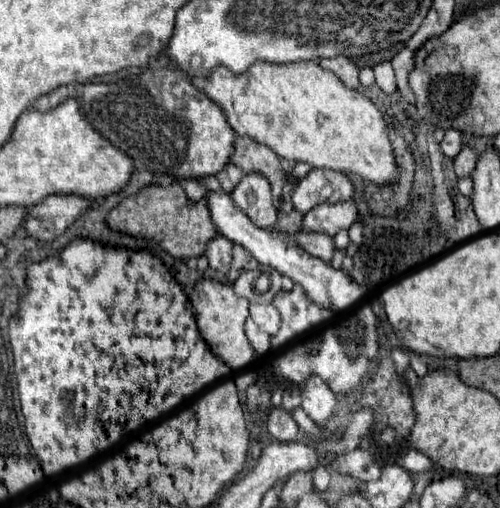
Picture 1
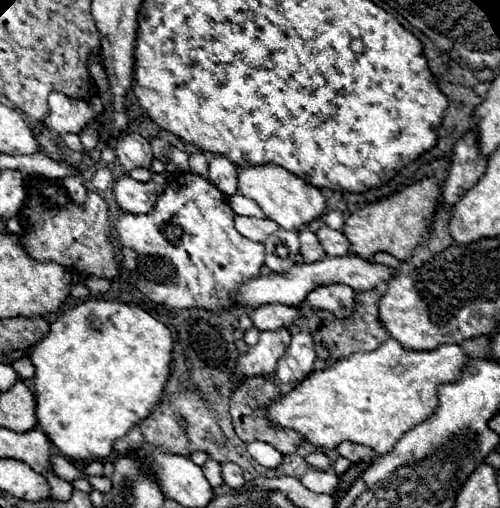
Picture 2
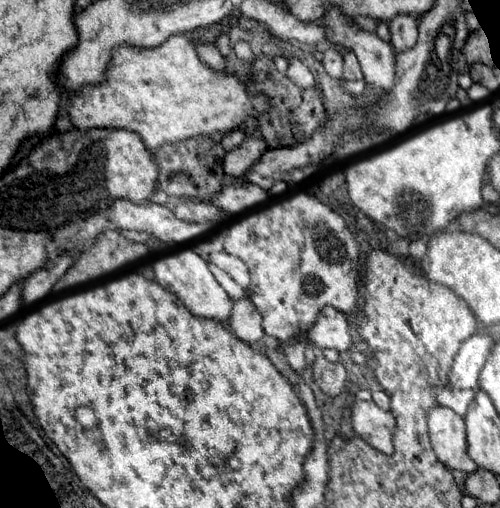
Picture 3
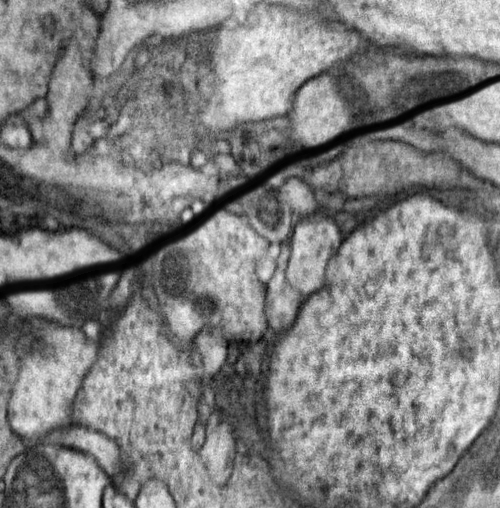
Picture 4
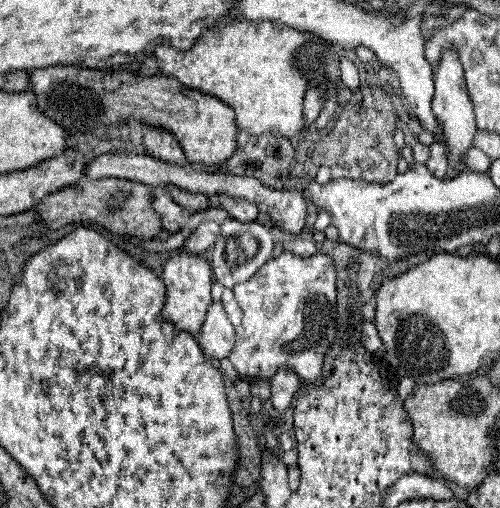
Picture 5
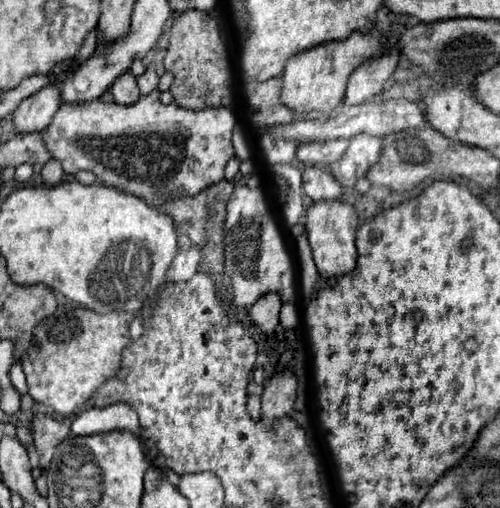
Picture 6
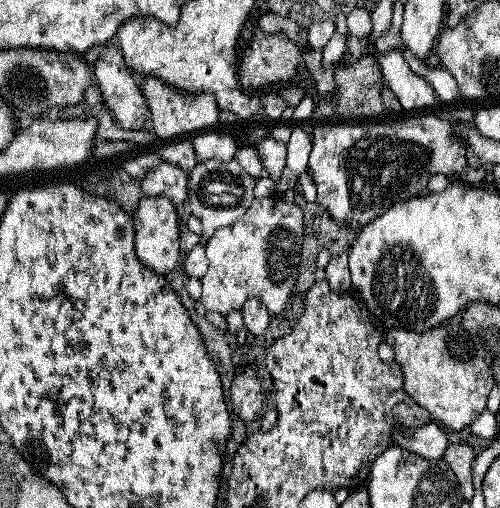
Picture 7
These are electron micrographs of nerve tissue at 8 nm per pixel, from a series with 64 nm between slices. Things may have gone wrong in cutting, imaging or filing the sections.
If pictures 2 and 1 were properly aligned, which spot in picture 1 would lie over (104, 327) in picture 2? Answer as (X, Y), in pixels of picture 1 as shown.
(424, 319)

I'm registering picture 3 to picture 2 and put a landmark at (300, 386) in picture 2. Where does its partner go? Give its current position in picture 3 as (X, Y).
(245, 128)

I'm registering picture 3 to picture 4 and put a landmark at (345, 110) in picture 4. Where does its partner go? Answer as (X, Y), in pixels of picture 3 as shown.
(106, 176)

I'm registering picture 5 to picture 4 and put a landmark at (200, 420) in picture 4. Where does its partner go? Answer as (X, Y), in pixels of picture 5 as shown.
(294, 465)

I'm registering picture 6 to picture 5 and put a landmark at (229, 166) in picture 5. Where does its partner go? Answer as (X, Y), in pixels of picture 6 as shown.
(290, 113)

